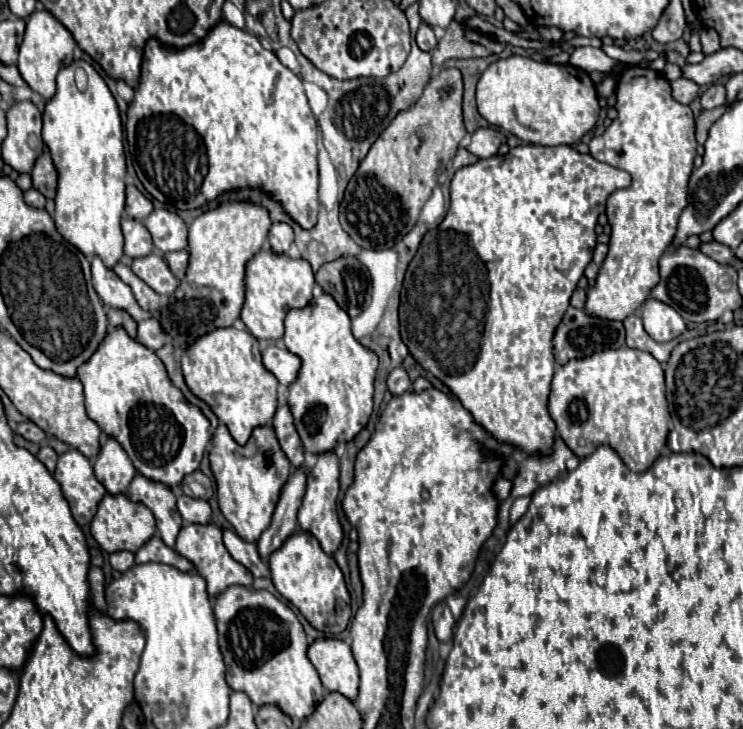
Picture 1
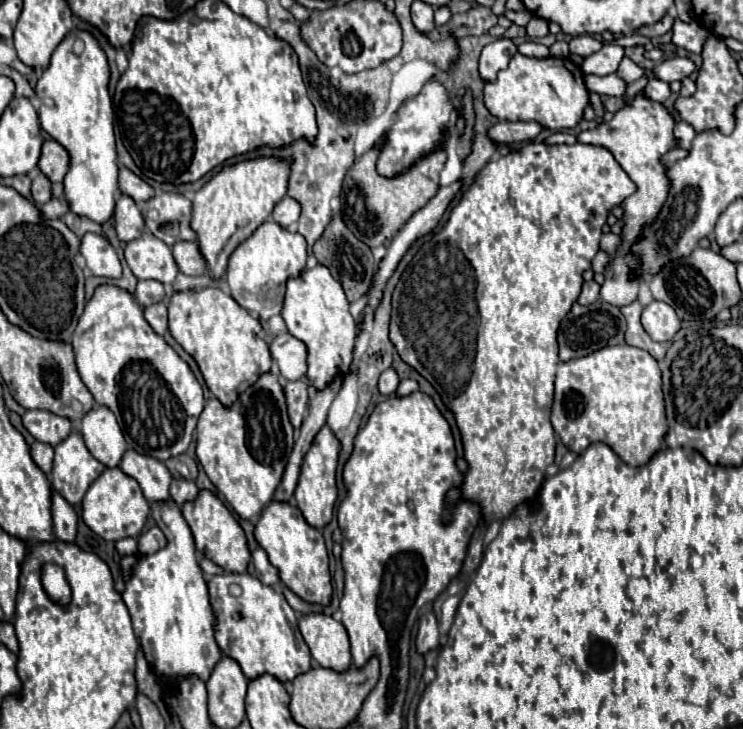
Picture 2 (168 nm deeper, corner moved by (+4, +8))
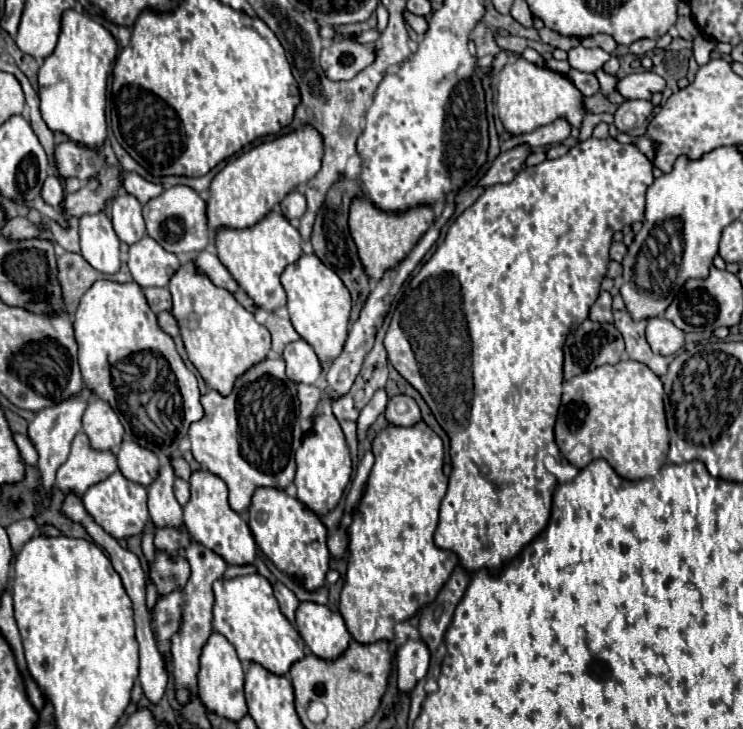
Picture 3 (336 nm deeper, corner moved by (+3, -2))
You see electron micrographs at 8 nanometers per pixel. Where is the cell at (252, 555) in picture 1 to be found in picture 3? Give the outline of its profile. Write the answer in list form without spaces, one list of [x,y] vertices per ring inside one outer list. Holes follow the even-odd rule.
[[[279,581],[273,583],[273,591],[275,591],[275,597],[277,597],[279,605],[281,605],[283,615],[285,615],[291,623],[295,623],[295,611],[297,611],[297,607],[299,607],[297,597],[295,597],[283,583],[279,583]]]

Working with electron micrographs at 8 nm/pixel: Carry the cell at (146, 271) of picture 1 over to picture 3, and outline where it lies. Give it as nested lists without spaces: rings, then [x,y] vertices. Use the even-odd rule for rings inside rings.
[[[149,235],[129,247],[129,271],[137,285],[167,287],[171,277],[179,271],[179,259],[155,243]]]

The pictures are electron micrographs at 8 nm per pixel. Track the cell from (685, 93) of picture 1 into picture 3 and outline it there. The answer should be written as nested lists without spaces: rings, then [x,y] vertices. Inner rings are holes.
[[[625,101],[617,111],[615,111],[615,125],[619,131],[629,133],[631,129],[643,125],[647,117],[653,115],[653,103],[651,101]]]

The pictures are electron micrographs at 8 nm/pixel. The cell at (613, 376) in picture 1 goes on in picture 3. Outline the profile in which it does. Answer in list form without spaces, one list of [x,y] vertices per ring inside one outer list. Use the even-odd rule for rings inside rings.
[[[631,359],[575,375],[563,383],[555,441],[565,459],[579,469],[591,463],[591,457],[603,457],[625,479],[649,479],[661,469],[669,451],[664,394],[661,379],[647,365]]]

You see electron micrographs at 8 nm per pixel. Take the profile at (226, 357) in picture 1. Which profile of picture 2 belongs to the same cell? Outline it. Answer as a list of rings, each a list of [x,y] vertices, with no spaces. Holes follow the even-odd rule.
[[[220,289],[174,291],[168,299],[168,323],[172,337],[194,357],[208,389],[224,405],[232,405],[240,391],[248,389],[264,371],[270,371],[272,357],[268,343],[260,337],[260,321]]]

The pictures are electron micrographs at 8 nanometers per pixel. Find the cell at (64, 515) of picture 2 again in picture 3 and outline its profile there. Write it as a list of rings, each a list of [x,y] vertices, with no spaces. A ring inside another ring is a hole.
[[[83,389],[83,395],[77,395],[75,399],[67,399],[55,407],[43,409],[35,415],[35,419],[29,423],[29,439],[33,441],[37,453],[39,453],[39,471],[41,471],[41,481],[45,489],[45,499],[53,497],[53,487],[55,487],[55,473],[59,465],[69,457],[71,443],[75,435],[81,431],[81,415],[87,407],[87,401],[91,397],[91,391]]]

